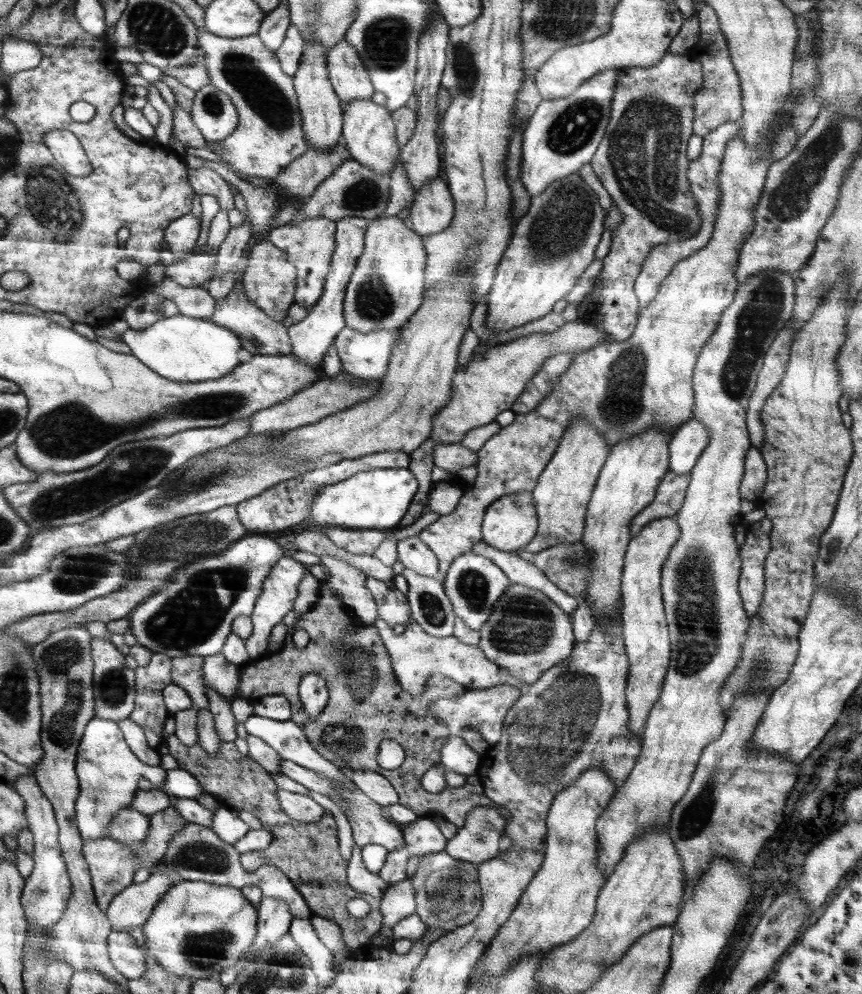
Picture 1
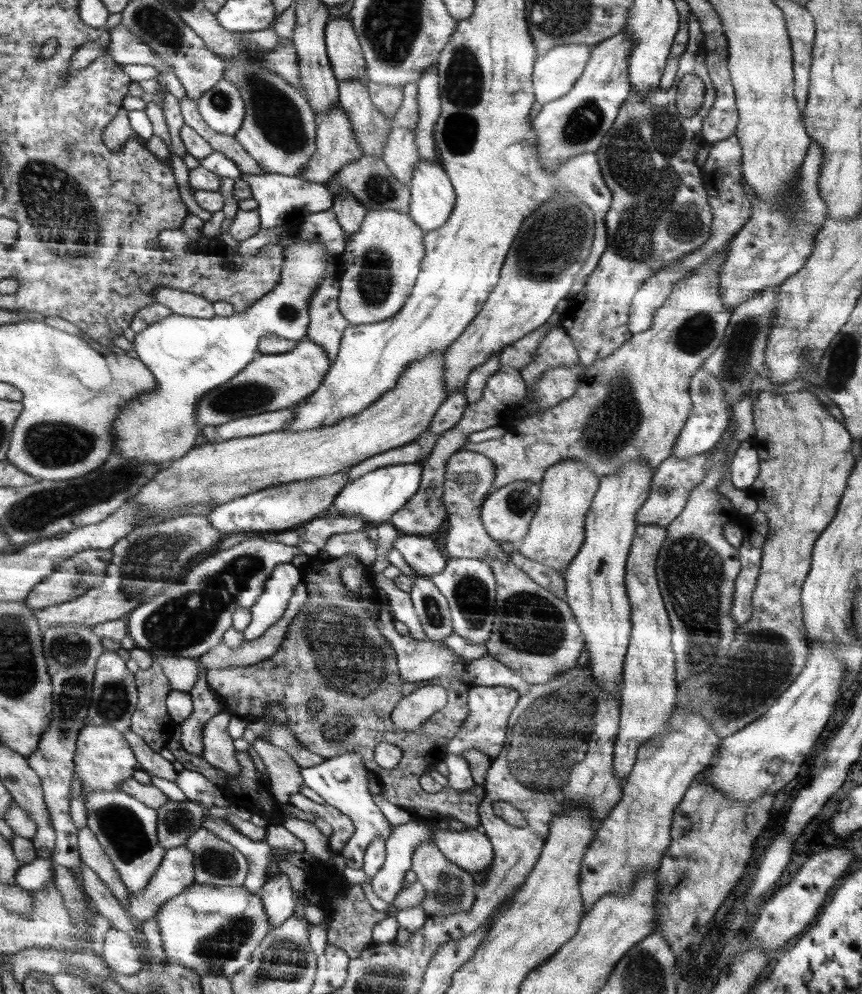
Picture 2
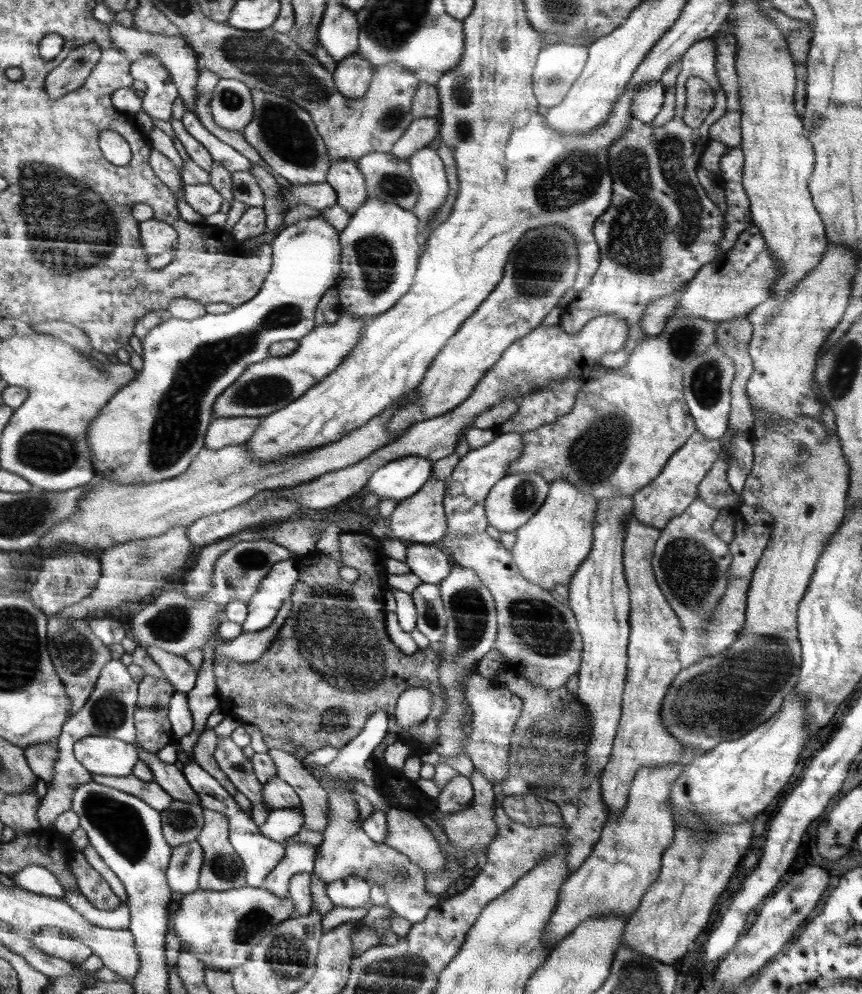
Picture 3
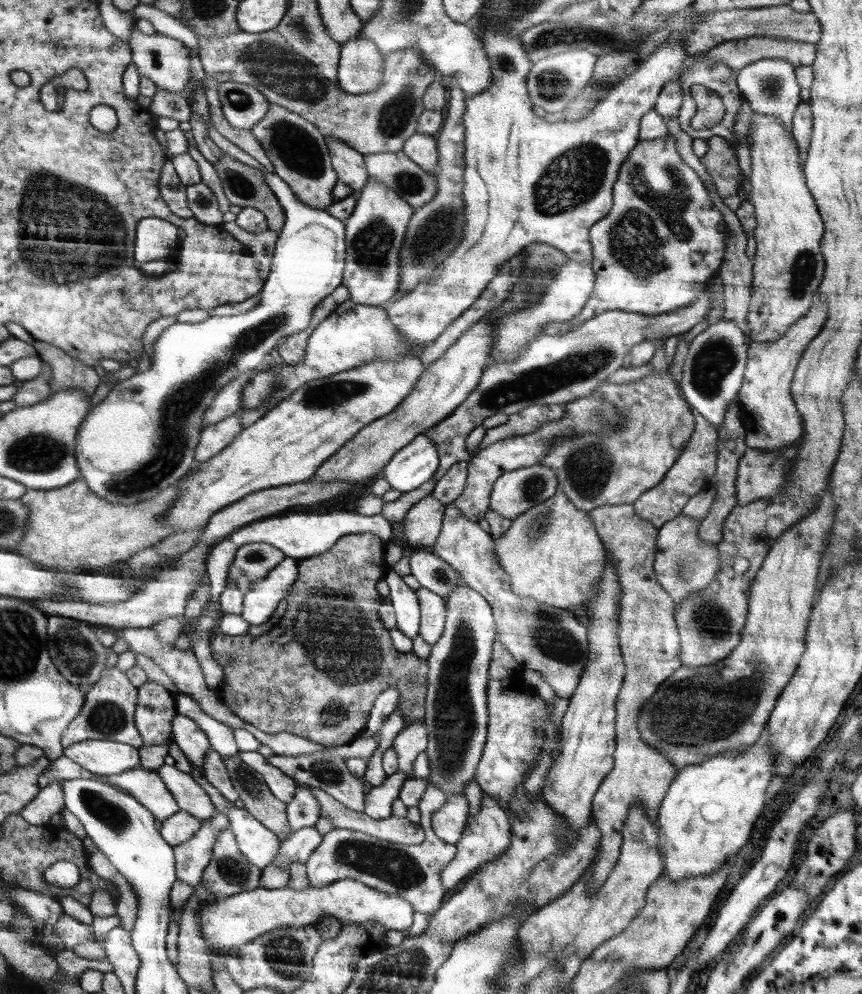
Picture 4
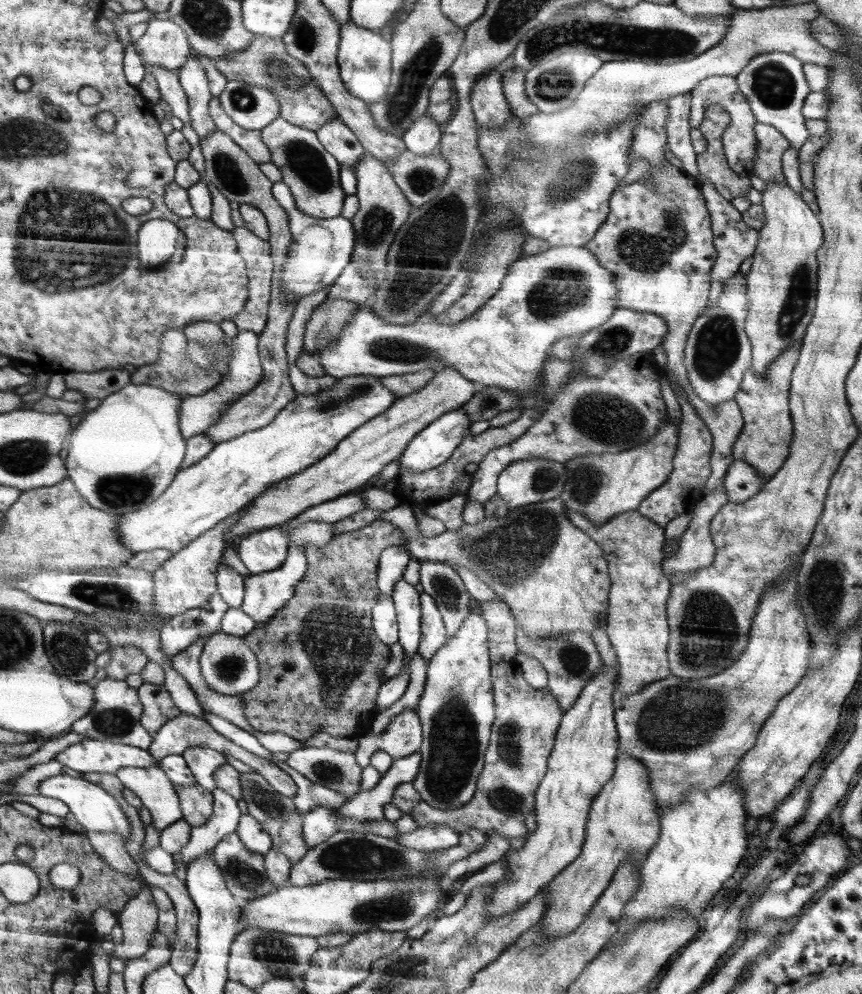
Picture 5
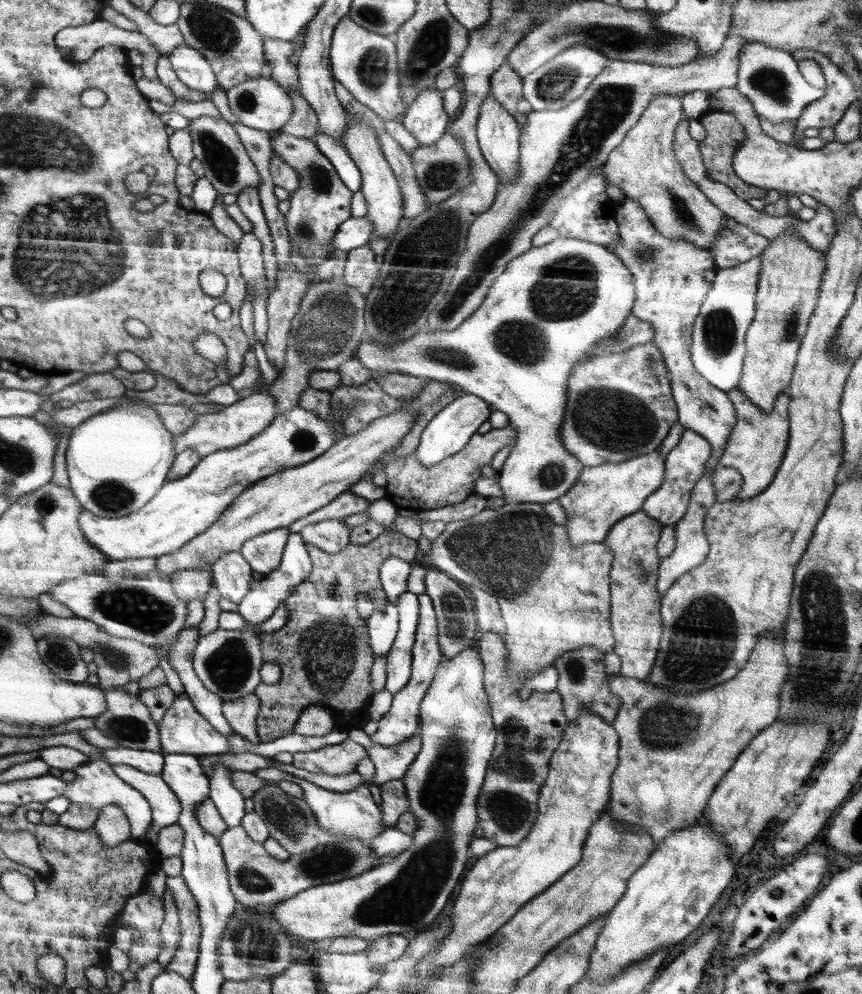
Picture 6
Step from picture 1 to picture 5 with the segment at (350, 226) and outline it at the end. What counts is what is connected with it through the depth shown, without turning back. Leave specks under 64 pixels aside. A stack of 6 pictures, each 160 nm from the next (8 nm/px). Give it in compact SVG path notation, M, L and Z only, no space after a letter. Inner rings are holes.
M336 117L327 120L315 133L322 147L340 166L355 170L360 158L366 156L356 135Z

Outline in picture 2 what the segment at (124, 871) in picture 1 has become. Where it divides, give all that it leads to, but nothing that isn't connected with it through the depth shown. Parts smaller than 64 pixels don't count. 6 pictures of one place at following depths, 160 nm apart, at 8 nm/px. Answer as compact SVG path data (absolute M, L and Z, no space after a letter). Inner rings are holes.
M169 800L158 809L158 837L167 851L186 844L188 837L203 827L206 811L196 801ZM87 826L78 830L78 845L81 860L96 872L100 880L108 886L111 893L120 901L121 906L125 908L125 905L129 903L128 889L119 879L118 871Z

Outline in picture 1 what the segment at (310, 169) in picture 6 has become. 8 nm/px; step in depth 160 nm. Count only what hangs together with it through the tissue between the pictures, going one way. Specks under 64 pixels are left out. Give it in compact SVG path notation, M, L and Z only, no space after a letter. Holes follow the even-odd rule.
M197 30L199 45L206 53L205 61L210 85L224 91L236 107L239 114L238 126L224 138L220 145L206 144L213 153L220 156L226 168L242 180L248 178L274 179L281 174L296 158L308 151L308 141L302 128L302 117L293 87L293 78L281 69L278 57L264 46L257 34L238 38L226 38L208 30Z

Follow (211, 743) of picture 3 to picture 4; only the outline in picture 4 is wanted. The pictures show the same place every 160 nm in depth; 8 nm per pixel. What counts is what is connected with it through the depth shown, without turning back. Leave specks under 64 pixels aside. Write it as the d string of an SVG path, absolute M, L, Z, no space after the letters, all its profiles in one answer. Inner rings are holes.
M211 747L205 756L205 764L202 765L205 778L218 792L219 797L234 802L239 799L238 791L234 788L232 780L228 776L223 758Z

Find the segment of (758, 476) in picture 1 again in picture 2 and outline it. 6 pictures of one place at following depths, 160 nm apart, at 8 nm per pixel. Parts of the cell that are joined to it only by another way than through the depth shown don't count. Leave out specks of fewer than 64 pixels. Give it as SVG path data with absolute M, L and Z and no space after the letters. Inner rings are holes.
M751 440L740 443L730 462L730 480L734 488L748 490L760 470L759 456Z

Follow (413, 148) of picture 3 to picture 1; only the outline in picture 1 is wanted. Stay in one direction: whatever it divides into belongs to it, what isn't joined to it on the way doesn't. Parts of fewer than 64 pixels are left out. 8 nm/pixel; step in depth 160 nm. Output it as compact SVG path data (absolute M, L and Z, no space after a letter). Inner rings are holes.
M400 159L396 162L396 168L390 172L389 178L390 197L388 197L388 204L384 213L378 218L398 216L406 209L406 206L413 204L414 192L412 192L412 186L408 182L408 174L406 174L406 169L402 166Z

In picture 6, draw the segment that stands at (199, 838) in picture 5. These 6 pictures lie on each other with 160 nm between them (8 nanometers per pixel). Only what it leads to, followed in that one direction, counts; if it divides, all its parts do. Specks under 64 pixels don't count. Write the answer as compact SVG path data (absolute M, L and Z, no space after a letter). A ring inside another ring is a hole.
M216 766L210 779L210 799L219 809L228 829L241 823L244 812L244 797L230 782L230 768Z

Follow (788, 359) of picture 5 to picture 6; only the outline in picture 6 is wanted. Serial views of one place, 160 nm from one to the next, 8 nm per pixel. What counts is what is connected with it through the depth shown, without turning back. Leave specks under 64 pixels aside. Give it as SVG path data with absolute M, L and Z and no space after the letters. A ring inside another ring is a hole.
M736 388L726 391L734 405L736 426L728 435L718 464L735 468L742 477L742 486L733 500L748 500L760 494L774 480L784 458L789 439L789 394L783 390L776 397L772 412L764 412L752 404L745 394Z

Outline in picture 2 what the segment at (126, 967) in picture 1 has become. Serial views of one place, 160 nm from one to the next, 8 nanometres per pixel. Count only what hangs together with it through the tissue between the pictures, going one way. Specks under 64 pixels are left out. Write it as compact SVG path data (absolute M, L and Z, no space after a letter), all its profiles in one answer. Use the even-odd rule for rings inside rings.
M110 929L105 934L101 958L113 971L133 975L141 971L137 944L124 931Z

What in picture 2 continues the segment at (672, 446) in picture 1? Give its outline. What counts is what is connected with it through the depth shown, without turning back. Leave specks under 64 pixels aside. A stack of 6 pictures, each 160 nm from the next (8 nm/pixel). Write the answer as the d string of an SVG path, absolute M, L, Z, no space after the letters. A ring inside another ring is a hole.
M700 366L690 379L689 393L693 404L690 416L676 439L672 454L679 459L710 451L717 446L728 427L729 412L725 403L724 388L713 374Z

